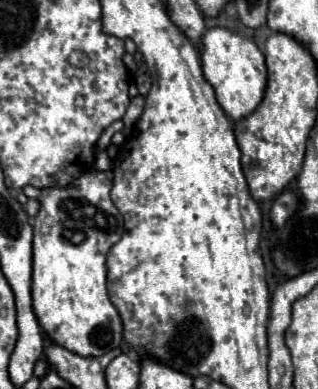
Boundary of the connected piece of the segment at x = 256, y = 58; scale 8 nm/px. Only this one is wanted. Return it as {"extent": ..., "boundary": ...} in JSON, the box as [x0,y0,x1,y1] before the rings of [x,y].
{"extent":[201,27,265,121],"boundary":[[[223,27],[207,29],[201,37],[201,67],[207,83],[215,91],[217,103],[233,121],[243,119],[261,103],[261,95],[265,93],[265,57],[251,39]]]}

